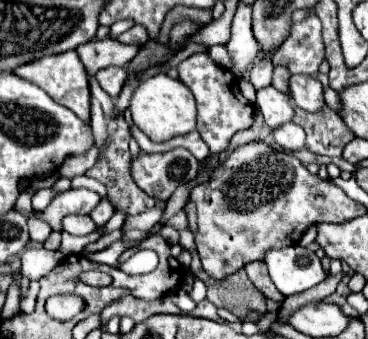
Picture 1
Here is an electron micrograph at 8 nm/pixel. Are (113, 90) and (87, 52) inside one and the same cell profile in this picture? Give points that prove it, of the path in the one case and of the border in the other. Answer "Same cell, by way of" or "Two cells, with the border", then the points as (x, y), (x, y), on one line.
Two cells, with the border (95, 75), (98, 73), (98, 70), (101, 70), (102, 68), (107, 68), (108, 66), (127, 67)

